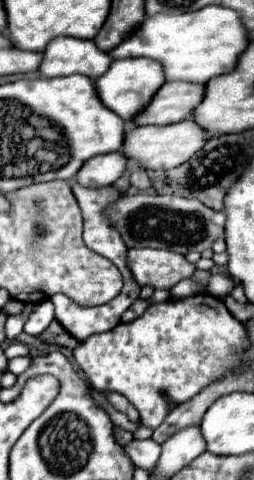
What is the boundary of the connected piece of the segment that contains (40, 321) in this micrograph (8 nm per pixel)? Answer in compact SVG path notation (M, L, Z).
M42 301L42 303L38 303L38 307L30 315L30 319L26 321L24 331L28 335L40 335L50 325L52 319L54 319L54 305L52 305L52 301Z

